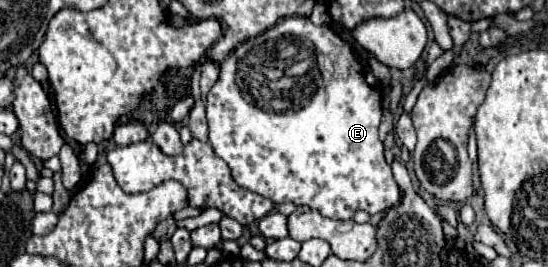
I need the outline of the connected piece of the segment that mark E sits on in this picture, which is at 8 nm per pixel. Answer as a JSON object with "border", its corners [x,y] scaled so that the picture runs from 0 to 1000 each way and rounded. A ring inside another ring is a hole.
{"border":[[[526,64],[518,79],[529,79],[529,101],[522,116],[511,79],[511,124],[562,139],[562,154],[577,154],[577,184],[591,184],[591,199],[599,199],[591,348],[584,348],[562,408],[547,408],[547,423],[482,423],[482,408],[467,408],[467,393],[453,393],[453,378],[438,363],[438,333],[431,333],[431,243],[438,243],[438,213],[445,213],[445,199],[438,199],[438,184],[423,191],[420,213],[405,228],[401,288],[376,363],[383,543],[391,551],[391,573],[416,610],[423,663],[438,700],[489,738],[500,760],[562,768],[602,820],[642,820],[650,790],[682,805],[715,775],[730,753],[734,708],[715,663],[712,618],[701,596],[701,543],[690,513],[697,446],[697,348],[692,330],[697,326],[672,258],[661,258],[642,199],[642,176],[606,109],[595,94],[577,101],[562,64]]]}

